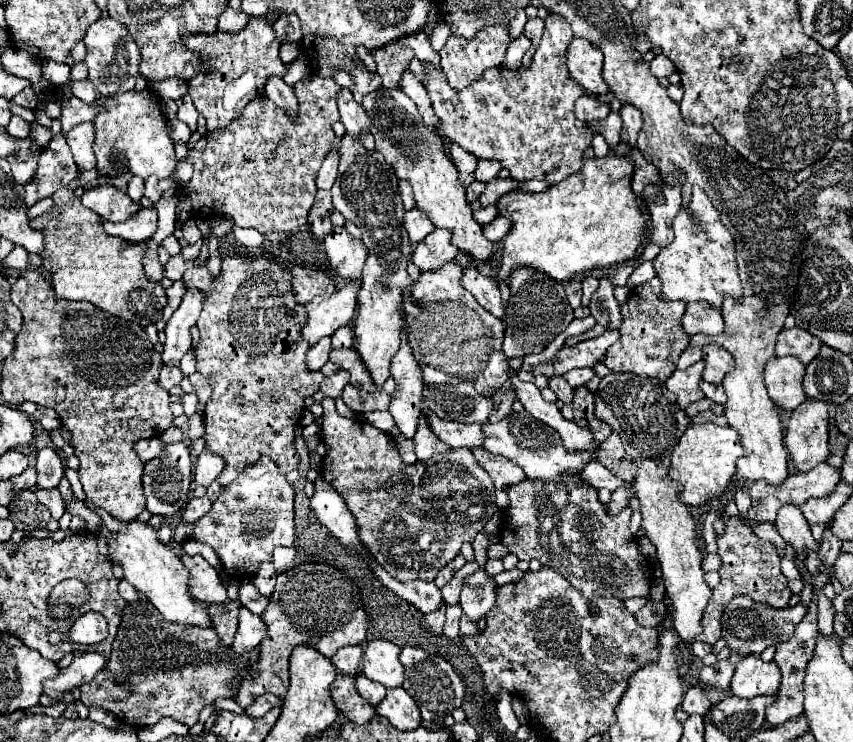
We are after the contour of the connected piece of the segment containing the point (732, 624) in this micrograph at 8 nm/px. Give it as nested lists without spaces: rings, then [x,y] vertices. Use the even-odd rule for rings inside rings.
[[[736,595],[722,613],[722,637],[730,645],[732,651],[746,653],[746,655],[760,655],[766,647],[776,647],[784,641],[788,641],[794,633],[794,627],[802,621],[806,615],[806,609],[802,603],[796,607],[786,609],[774,609],[764,603],[754,603],[748,595]]]

